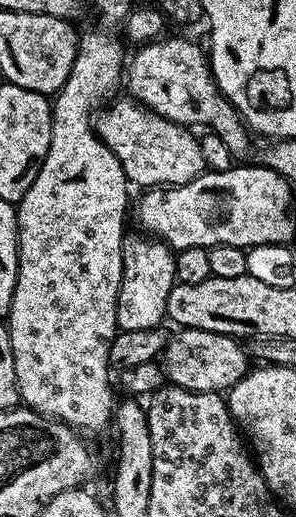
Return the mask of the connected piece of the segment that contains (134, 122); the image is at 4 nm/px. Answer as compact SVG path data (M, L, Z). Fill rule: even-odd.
M120 97L107 104L99 112L94 130L118 157L129 184L137 183L140 189L180 187L206 170L199 138L189 128L154 114L131 97Z

